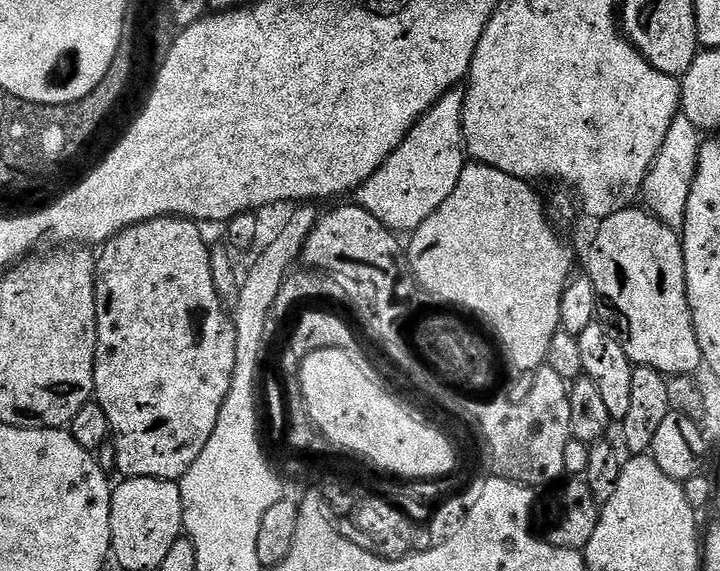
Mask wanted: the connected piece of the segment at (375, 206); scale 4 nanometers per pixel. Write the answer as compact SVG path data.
M453 90L409 130L408 137L393 150L387 162L355 189L354 202L393 232L411 234L450 198L465 163L464 92Z

